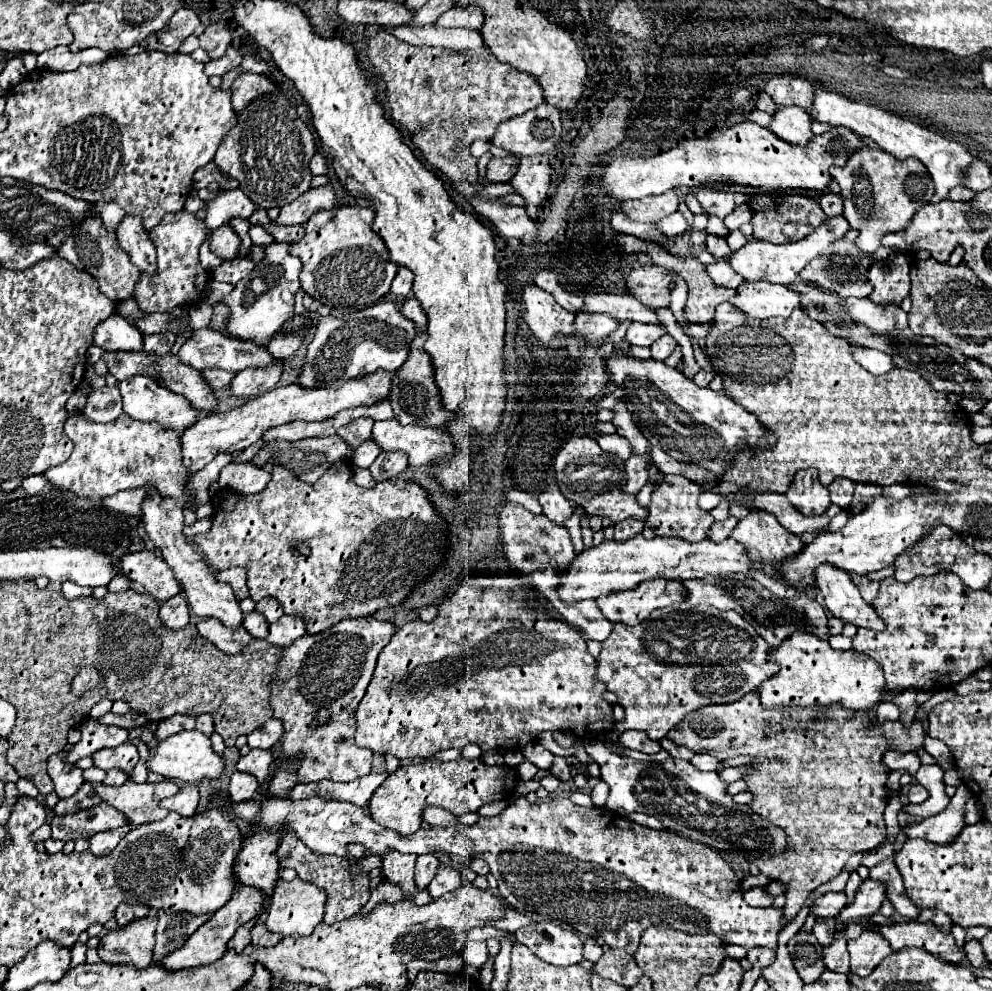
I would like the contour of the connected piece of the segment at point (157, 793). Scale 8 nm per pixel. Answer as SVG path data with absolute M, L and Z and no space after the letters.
M127 780L121 786L105 786L101 782L93 782L93 788L107 804L121 810L133 826L163 820L169 812L163 810L159 802L179 792L179 786L171 780L157 784L137 784L133 780Z

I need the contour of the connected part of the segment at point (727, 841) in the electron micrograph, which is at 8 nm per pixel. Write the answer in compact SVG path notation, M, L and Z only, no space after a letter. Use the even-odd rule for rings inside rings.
M583 742L589 758L601 766L601 778L609 784L611 792L607 798L609 810L643 812L655 816L663 826L689 840L697 840L709 848L715 848L727 862L731 858L743 858L745 862L769 860L779 856L787 848L787 836L783 828L761 820L747 804L735 804L727 792L727 782L719 772L701 772L687 760L669 758L663 762L639 762L613 754L603 742Z

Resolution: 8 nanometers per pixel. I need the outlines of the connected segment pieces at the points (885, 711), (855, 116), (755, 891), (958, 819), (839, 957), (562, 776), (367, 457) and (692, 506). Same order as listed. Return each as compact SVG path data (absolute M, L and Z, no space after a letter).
M881 702L877 706L877 718L873 718L871 726L881 726L887 720L897 720L900 717L901 710L891 702Z
M817 90L815 94L815 102L813 102L813 110L809 112L813 116L813 120L819 122L829 122L831 126L845 126L851 128L853 132L867 136L871 140L875 140L879 144L879 148L883 148L885 152L893 154L899 160L905 158L917 158L925 164L925 168L929 170L933 182L935 182L935 196L939 200L947 198L947 192L955 186L963 186L965 182L965 170L969 168L969 164L973 162L973 156L959 144L959 142L951 142L927 128L921 128L909 120L903 120L895 114L889 114L881 108L875 106L867 106L863 102L853 102L847 100L845 96L837 94L837 92L827 92L827 90Z
M761 886L747 890L747 892L743 894L743 898L745 898L745 902L747 902L749 906L771 906L771 904L773 904L773 898L765 896Z
M965 784L957 786L957 792L951 798L951 804L947 810L943 810L937 816L925 818L921 822L911 822L911 824L903 826L903 834L907 838L923 838L923 840L929 840L935 844L951 842L961 832L961 828L965 826L963 806L971 796L973 794L969 792L969 788Z
M835 938L831 942L831 946L825 952L825 966L833 972L841 972L841 974L849 972L849 952L845 938Z
M559 757L553 760L550 773L562 781L568 781L572 778L571 768L567 764L565 757Z
M373 440L362 443L353 455L353 463L361 468L369 468L375 458L380 454L381 449Z
M665 476L655 492L651 494L651 504L649 504L649 516L643 526L643 536L645 538L655 538L655 536L671 536L671 538L681 538L687 542L697 542L707 538L711 526L715 524L713 516L697 506L697 496L701 494L701 488L687 480L685 476Z

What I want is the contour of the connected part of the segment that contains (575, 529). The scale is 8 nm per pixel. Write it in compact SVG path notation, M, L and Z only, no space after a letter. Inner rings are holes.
M579 506L579 508L575 508L575 512L571 514L571 518L567 518L565 520L565 526L569 528L569 532L571 532L571 540L573 540L573 546L575 546L575 550L577 552L581 552L585 546L583 546L583 542L581 542L581 520L585 518L585 510Z

